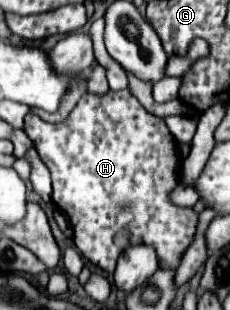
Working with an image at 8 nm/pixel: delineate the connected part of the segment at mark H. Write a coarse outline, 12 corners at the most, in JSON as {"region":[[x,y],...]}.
{"region":[[129,89],[24,131],[81,255],[177,269],[199,213],[177,143]]}

